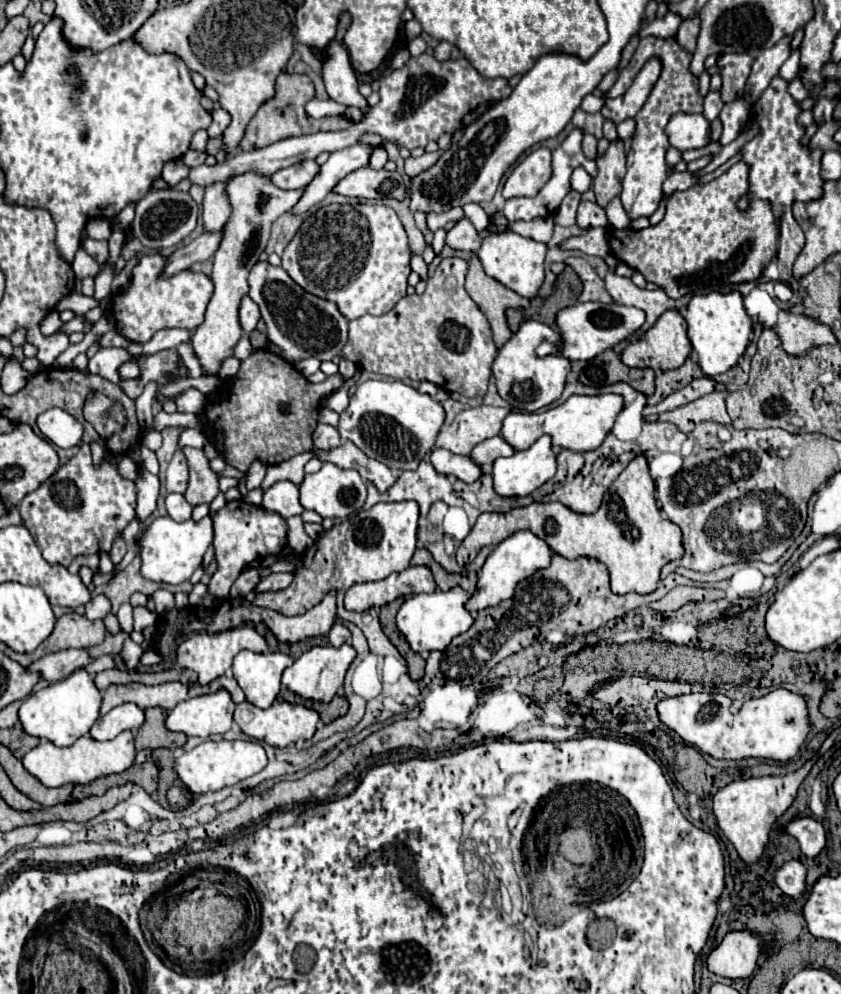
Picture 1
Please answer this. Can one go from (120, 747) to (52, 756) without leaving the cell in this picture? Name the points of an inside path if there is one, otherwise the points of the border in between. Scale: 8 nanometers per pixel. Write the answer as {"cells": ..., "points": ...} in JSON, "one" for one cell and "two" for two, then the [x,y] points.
{"cells":"one","points":[[88,761]]}

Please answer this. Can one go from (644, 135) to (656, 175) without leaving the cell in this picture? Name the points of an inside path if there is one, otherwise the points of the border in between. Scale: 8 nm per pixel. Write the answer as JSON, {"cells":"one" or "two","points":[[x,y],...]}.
{"cells":"one","points":[[648,173]]}

